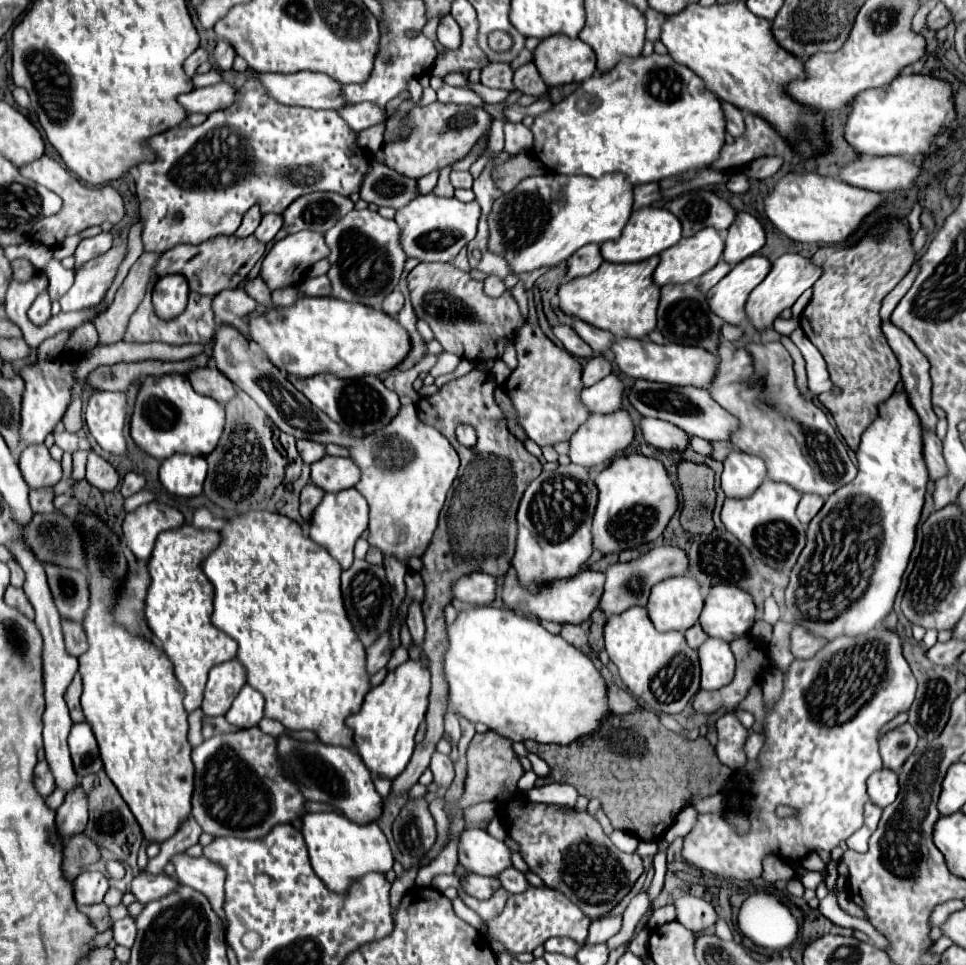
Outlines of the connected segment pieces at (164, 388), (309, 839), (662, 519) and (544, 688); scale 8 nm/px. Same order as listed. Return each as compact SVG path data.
M165 374L147 376L143 380L131 416L131 436L137 442L137 446L153 458L165 460L177 452L207 456L219 444L223 430L225 406L209 396L195 392L187 376Z
M317 812L303 816L301 832L309 848L313 870L335 892L345 890L351 884L351 880L363 876L365 872L387 872L393 866L389 842L377 826L377 822L357 824L337 812Z
M641 454L617 456L597 478L599 500L593 516L593 548L603 554L619 554L627 548L639 548L659 538L677 510L677 494L667 470L655 458Z
M491 604L489 606L475 606L475 608L459 612L455 622L447 624L447 640L449 640L449 648L447 648L447 654L443 656L443 676L445 676L447 688L449 688L449 704L463 718L467 718L471 722L483 722L489 730L493 730L509 740L515 740L515 742L537 740L541 744L571 744L573 740L577 740L577 736L593 732L593 728L597 728L597 720L601 720L601 716L605 716L605 712L609 712L609 708L605 708L605 680L601 678L601 674L597 672L597 668L589 660L589 656L585 656L583 652L579 652L577 648L567 644L561 636L547 632L533 618L519 616L507 608L499 608L499 606L491 606Z

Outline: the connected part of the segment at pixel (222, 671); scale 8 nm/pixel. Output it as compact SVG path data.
M237 660L223 662L209 672L205 698L201 704L203 714L207 716L223 716L239 690L245 684L245 668Z

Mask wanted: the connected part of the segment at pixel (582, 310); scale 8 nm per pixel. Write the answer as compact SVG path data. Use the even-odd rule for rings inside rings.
M659 256L643 260L637 264L609 264L603 262L597 272L563 282L559 288L561 310L587 324L611 332L613 336L645 338L657 326L657 306L659 306L659 286L653 284L653 270L659 264Z

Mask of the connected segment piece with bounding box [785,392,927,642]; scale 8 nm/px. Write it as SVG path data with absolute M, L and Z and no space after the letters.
M905 392L891 396L881 404L879 418L861 436L857 448L857 478L827 498L821 512L811 520L807 530L807 546L791 570L791 582L785 590L785 608L809 634L821 640L839 636L861 636L873 630L893 610L901 576L907 568L915 528L923 508L927 472L921 460L921 422L909 408Z

